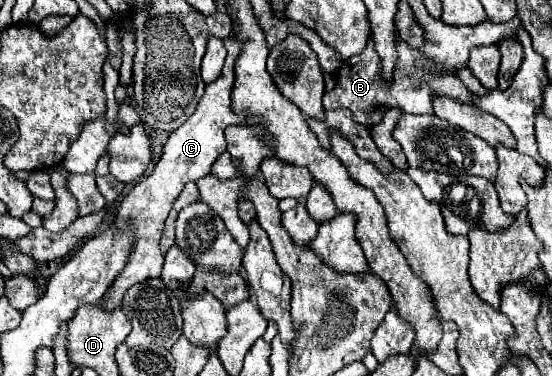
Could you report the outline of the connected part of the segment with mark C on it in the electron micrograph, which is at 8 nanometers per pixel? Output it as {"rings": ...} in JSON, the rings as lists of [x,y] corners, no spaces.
{"rings":[[[229,37],[224,42],[227,50],[224,67],[221,75],[209,83],[205,87],[205,95],[201,97],[195,113],[177,129],[169,135],[167,143],[163,145],[163,155],[157,161],[153,173],[149,173],[145,179],[141,179],[127,197],[123,197],[121,207],[117,209],[117,227],[135,227],[135,247],[133,253],[125,265],[125,269],[115,277],[111,289],[105,295],[105,307],[117,307],[125,295],[125,291],[135,285],[135,283],[143,283],[145,279],[151,277],[159,277],[161,275],[161,267],[163,267],[163,255],[159,251],[159,239],[161,239],[161,231],[163,231],[163,223],[169,215],[169,209],[173,205],[173,201],[177,199],[177,195],[183,191],[187,181],[197,181],[199,177],[205,177],[207,173],[211,173],[211,167],[215,163],[215,159],[225,151],[227,143],[225,143],[225,127],[229,125],[249,125],[249,123],[257,123],[259,117],[245,117],[245,115],[237,115],[231,109],[231,91],[233,91],[233,83],[235,83],[235,61],[241,55],[241,49],[245,45],[245,41],[239,41],[235,37]]]}

